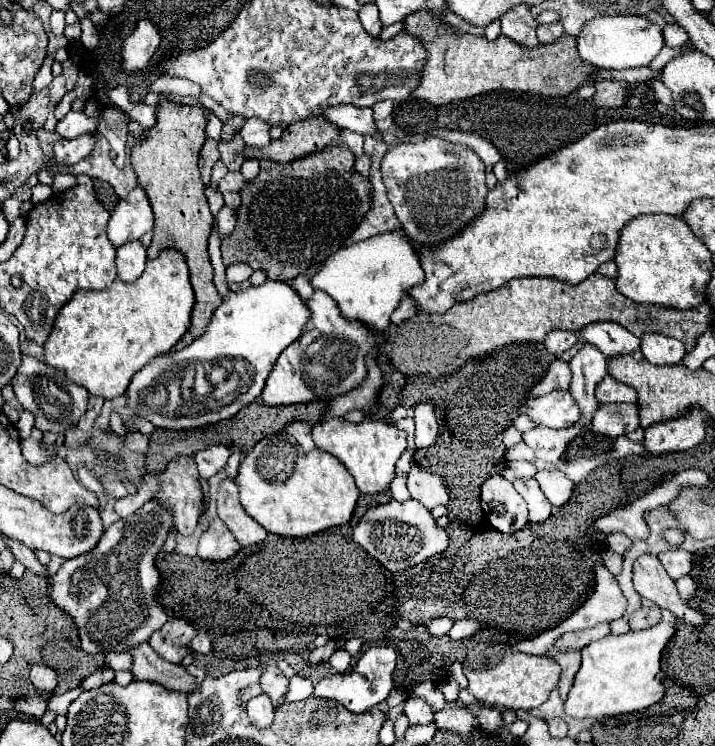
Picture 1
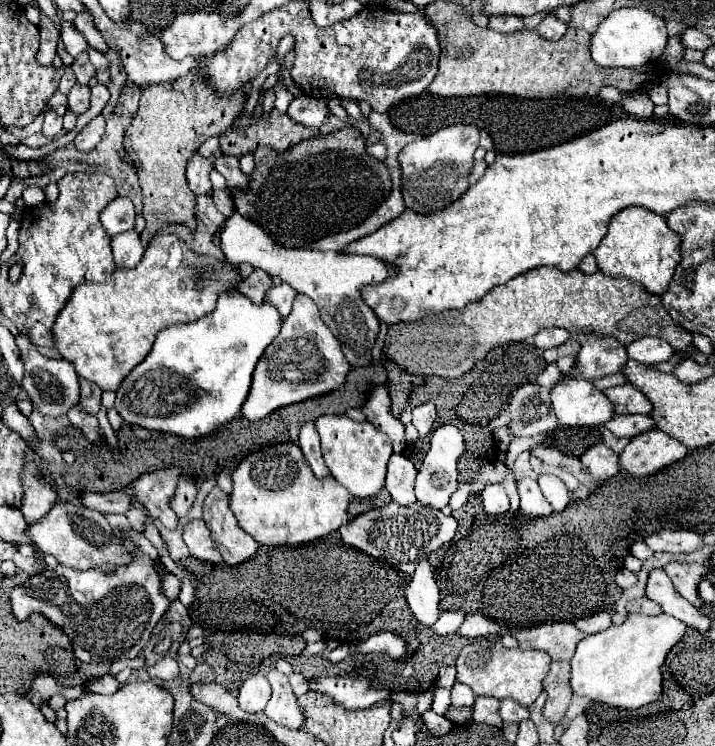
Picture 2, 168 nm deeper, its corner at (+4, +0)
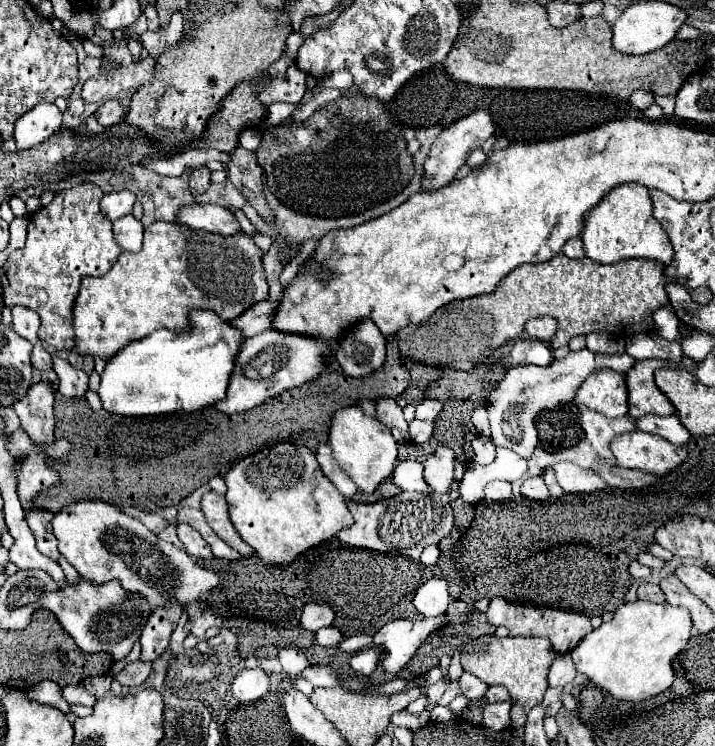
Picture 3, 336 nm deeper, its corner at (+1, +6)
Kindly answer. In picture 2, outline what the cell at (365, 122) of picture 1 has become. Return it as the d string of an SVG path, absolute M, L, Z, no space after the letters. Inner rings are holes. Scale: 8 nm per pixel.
M302 95L302 97L294 97L294 101L288 107L288 115L296 123L320 129L322 125L328 123L332 113L328 109L326 99L312 99L312 97Z

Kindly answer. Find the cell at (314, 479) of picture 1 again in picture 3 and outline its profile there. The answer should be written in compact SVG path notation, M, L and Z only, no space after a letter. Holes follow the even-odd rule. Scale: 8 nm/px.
M279 443L241 459L227 475L229 517L263 563L285 567L301 553L353 525L345 497L321 473L315 453L307 447Z

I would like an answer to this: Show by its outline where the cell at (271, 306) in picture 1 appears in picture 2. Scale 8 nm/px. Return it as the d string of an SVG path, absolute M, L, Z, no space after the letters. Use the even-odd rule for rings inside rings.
M224 291L218 295L216 309L202 319L188 325L174 325L158 333L156 343L148 357L124 379L116 391L116 409L126 423L140 425L144 429L194 439L214 433L214 429L232 421L242 409L242 401L250 393L250 379L254 367L266 347L278 337L282 317L272 303L254 303L240 291Z

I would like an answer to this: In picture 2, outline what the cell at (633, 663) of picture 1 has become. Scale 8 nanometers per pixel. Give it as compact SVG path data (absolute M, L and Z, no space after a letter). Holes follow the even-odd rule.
M628 615L622 625L612 625L606 631L584 637L570 661L570 687L576 695L618 709L640 709L654 703L662 695L660 667L668 651L682 639L686 625L672 615L656 617Z

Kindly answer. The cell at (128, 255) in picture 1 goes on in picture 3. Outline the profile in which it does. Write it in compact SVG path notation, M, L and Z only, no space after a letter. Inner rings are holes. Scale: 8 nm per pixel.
M125 215L113 221L113 235L123 251L137 253L143 245L143 225L133 215Z

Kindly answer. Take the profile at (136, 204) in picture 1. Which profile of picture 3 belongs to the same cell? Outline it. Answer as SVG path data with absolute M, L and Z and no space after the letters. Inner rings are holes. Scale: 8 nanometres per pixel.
M123 189L123 191L113 191L113 193L107 193L101 201L101 209L103 209L103 215L111 221L119 219L119 217L125 217L131 213L133 209L133 203L135 203L135 193Z

